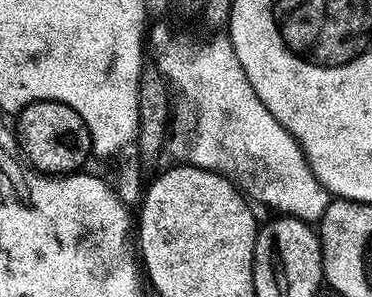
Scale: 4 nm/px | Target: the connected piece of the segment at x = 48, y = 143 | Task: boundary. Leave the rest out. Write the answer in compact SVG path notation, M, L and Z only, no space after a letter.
M40 101L17 112L16 119L18 119L18 127L16 126L18 146L27 164L33 170L40 171L43 175L69 175L85 168L82 166L85 165L86 158L91 158L92 155L90 134L86 128L86 123L80 117L80 113L76 113L76 109L56 101Z

